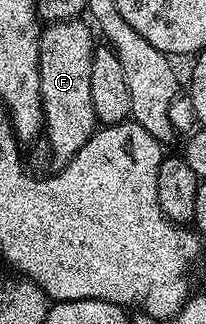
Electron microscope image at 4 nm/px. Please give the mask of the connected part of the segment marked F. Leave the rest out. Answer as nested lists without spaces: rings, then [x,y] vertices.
[[[86,19],[56,20],[48,23],[39,34],[39,99],[43,106],[45,136],[51,139],[51,160],[55,166],[68,164],[97,131],[93,93],[89,74],[93,74],[93,54],[97,41],[91,37],[92,25]]]

